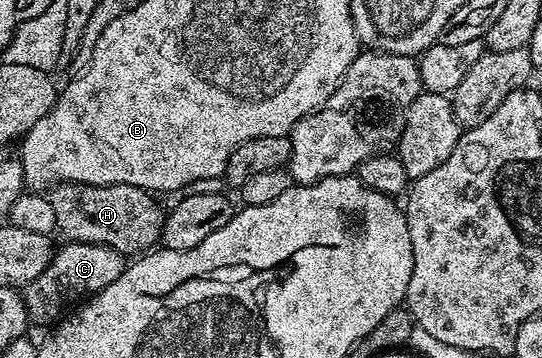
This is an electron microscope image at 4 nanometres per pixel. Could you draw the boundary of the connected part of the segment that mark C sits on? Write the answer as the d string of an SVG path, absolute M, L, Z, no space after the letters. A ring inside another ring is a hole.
M88 242L63 244L60 250L58 247L52 253L49 268L45 268L45 272L41 272L37 280L22 287L21 297L27 309L28 319L39 326L50 327L58 323L68 308L74 307L80 300L92 294L99 294L105 288L109 288L109 284L113 284L113 280L117 280L117 276L121 276L124 269L124 255L117 253L113 248Z

